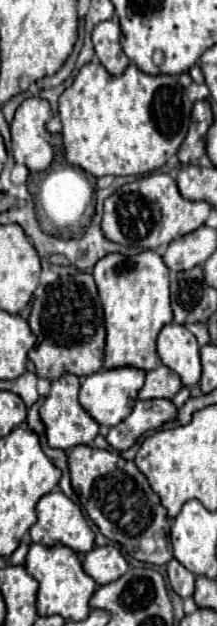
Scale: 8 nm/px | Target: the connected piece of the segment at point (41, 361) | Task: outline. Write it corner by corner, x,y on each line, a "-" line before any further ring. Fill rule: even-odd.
89,272
65,276
59,282
47,286
39,296
35,296
33,310
29,316
29,328
37,336
37,344
29,352
29,360
33,362
35,374
39,378
55,380
65,372
85,378
87,374
101,370
105,324
97,286

